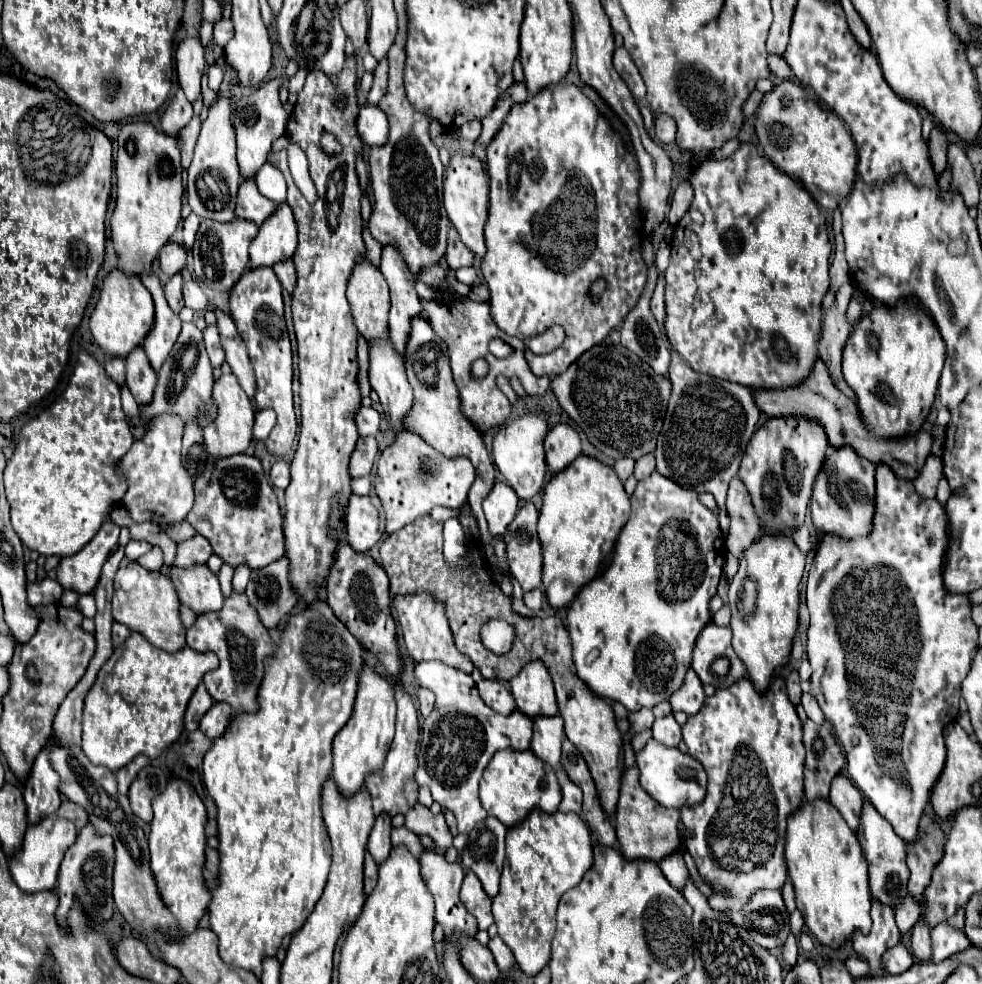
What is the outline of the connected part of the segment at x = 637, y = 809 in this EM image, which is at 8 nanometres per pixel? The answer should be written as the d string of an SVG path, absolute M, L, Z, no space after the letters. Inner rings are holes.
M635 767L627 769L621 779L621 793L615 813L615 833L619 841L619 851L625 859L651 859L659 863L671 853L683 849L679 835L679 811L663 809L653 797L647 797L645 789L639 785L639 771Z

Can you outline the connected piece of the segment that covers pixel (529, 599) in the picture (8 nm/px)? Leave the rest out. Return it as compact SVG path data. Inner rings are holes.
M537 587L537 589L533 589L533 591L523 593L523 603L525 603L529 609L541 609L543 603L545 603L543 591Z

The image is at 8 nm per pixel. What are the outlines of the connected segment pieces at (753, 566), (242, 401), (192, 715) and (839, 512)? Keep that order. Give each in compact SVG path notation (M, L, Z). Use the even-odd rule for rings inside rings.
M761 537L739 559L739 571L729 585L733 649L747 667L747 677L759 693L765 693L773 673L785 667L791 657L791 643L797 631L799 583L805 555L789 537Z
M221 375L215 381L213 387L213 397L219 405L219 415L213 423L203 427L203 437L205 437L205 447L209 451L211 457L215 459L225 459L237 453L245 453L247 447L253 441L253 421L255 421L255 411L251 409L251 401L249 397L243 393L243 389L239 389L239 383L235 381L233 375Z
M201 683L199 689L195 691L193 699L189 701L189 707L187 707L187 713L185 713L185 729L195 731L199 727L199 721L201 721L203 713L207 713L211 709L211 705L213 705L213 699L207 693L205 685Z
M827 449L827 457L815 481L811 497L811 519L817 535L837 535L845 541L871 533L875 515L875 465L851 453L851 449Z

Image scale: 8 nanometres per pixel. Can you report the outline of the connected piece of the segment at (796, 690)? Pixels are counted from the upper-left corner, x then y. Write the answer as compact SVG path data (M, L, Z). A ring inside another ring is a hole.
M791 671L791 675L787 677L787 695L793 705L801 703L801 687L799 687L799 673L797 671Z

